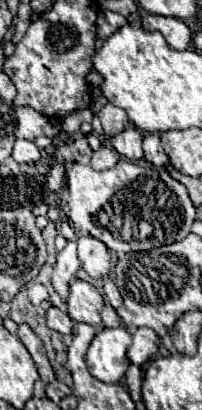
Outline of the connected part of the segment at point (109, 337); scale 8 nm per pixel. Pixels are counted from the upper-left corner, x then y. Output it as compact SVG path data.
M122 327L100 331L92 339L86 353L86 365L90 373L104 383L118 383L130 365L126 357L130 343L132 337Z

